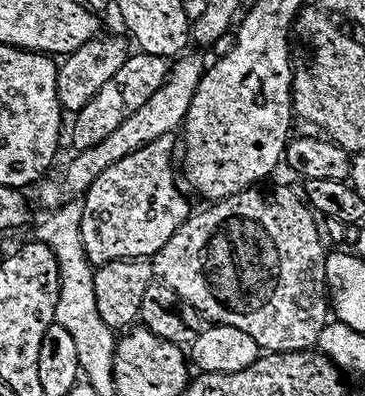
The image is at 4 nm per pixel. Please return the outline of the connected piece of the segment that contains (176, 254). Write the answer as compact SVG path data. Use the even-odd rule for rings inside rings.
M277 186L274 190L261 190L265 188L250 188L232 194L226 198L214 201L206 210L190 213L189 219L174 232L171 240L163 244L159 253L153 255L151 261L153 264L153 273L160 281L169 286L185 301L197 311L202 319L219 326L230 326L239 328L239 332L247 332L251 340L257 342L258 347L265 352L280 352L283 350L308 350L316 347L319 340L319 332L323 332L327 321L327 287L325 284L325 256L326 247L321 247L323 243L323 234L319 229L318 219L314 211L300 197L297 198L285 186Z

